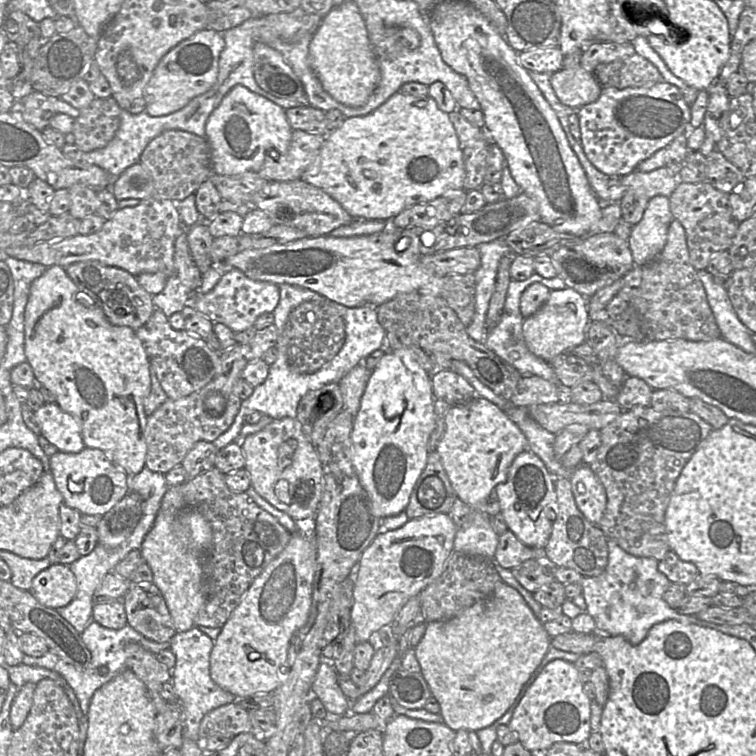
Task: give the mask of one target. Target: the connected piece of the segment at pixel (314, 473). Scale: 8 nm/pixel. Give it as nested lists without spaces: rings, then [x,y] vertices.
[[[296,418],[273,419],[261,431],[245,438],[236,438],[245,457],[245,469],[250,475],[251,486],[276,509],[286,513],[295,521],[315,519],[322,496],[322,467],[316,447],[304,434]]]

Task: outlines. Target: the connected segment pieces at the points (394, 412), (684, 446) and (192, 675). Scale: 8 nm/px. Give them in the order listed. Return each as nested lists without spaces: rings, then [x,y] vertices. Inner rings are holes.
[[[406,347],[390,350],[370,373],[354,417],[351,440],[352,463],[361,486],[372,504],[373,513],[383,519],[405,511],[412,490],[427,464],[428,443],[436,426],[431,376]]]
[[[637,406],[624,410],[614,421],[600,429],[601,447],[589,466],[603,484],[607,505],[598,527],[627,553],[657,561],[670,550],[665,516],[669,500],[685,464],[712,432],[713,427],[693,412],[655,410]]]
[[[194,626],[183,632],[177,632],[169,641],[170,649],[176,656],[176,663],[171,670],[171,682],[179,698],[183,715],[183,738],[200,741],[199,726],[202,718],[211,710],[236,702],[236,696],[218,686],[210,674],[210,655],[215,641]]]

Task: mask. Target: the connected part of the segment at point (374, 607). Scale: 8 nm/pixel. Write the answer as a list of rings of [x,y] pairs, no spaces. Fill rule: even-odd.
[[[440,513],[409,519],[402,527],[393,531],[380,531],[364,550],[355,569],[353,604],[350,610],[350,624],[355,628],[356,645],[368,641],[370,635],[382,626],[390,624],[409,599],[420,594],[438,578],[454,552],[454,539],[458,527],[450,514]]]

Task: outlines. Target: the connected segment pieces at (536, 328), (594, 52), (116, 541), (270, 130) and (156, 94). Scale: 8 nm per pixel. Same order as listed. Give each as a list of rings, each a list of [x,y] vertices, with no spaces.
[[[572,288],[550,290],[545,304],[533,315],[524,318],[522,333],[530,352],[546,362],[550,362],[561,353],[571,353],[572,350],[587,341],[587,299]]]
[[[594,42],[583,49],[580,65],[593,72],[602,63],[610,63],[633,55],[635,48],[632,42]]]
[[[129,491],[117,504],[105,513],[96,526],[98,543],[117,547],[133,532],[142,516],[142,497]]]
[[[243,85],[234,86],[224,96],[207,119],[205,131],[213,172],[224,176],[258,172],[268,150],[274,148],[280,154],[288,151],[292,135],[285,109]]]
[[[213,29],[200,30],[178,43],[159,61],[144,89],[145,111],[150,116],[164,116],[182,109],[194,97],[208,91],[217,80],[219,57],[224,47],[222,33]]]

